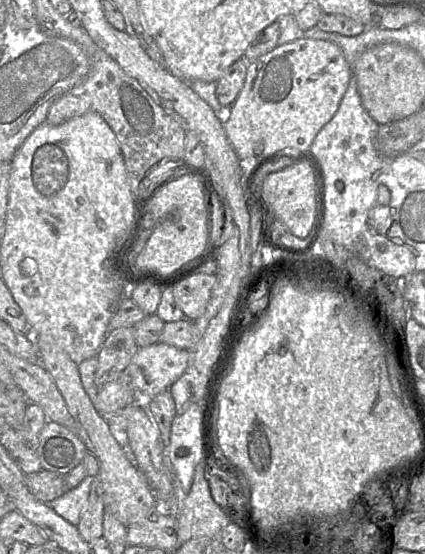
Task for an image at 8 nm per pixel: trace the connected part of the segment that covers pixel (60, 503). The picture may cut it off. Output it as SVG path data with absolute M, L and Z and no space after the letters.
M87 476L76 487L50 502L50 508L75 527L80 521L82 511L88 500L92 477Z

